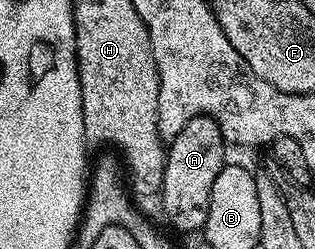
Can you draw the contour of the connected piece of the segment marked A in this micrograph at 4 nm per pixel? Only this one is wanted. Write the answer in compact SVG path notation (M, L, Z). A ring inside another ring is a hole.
M211 115L192 117L192 121L188 121L188 125L184 125L184 129L180 129L180 133L176 133L176 137L169 140L162 165L160 204L162 203L163 209L166 210L171 225L178 231L201 232L205 228L208 217L208 201L212 197L212 181L216 181L220 169L227 166L228 163L226 139L222 136L222 127L223 124L219 120L213 119Z

